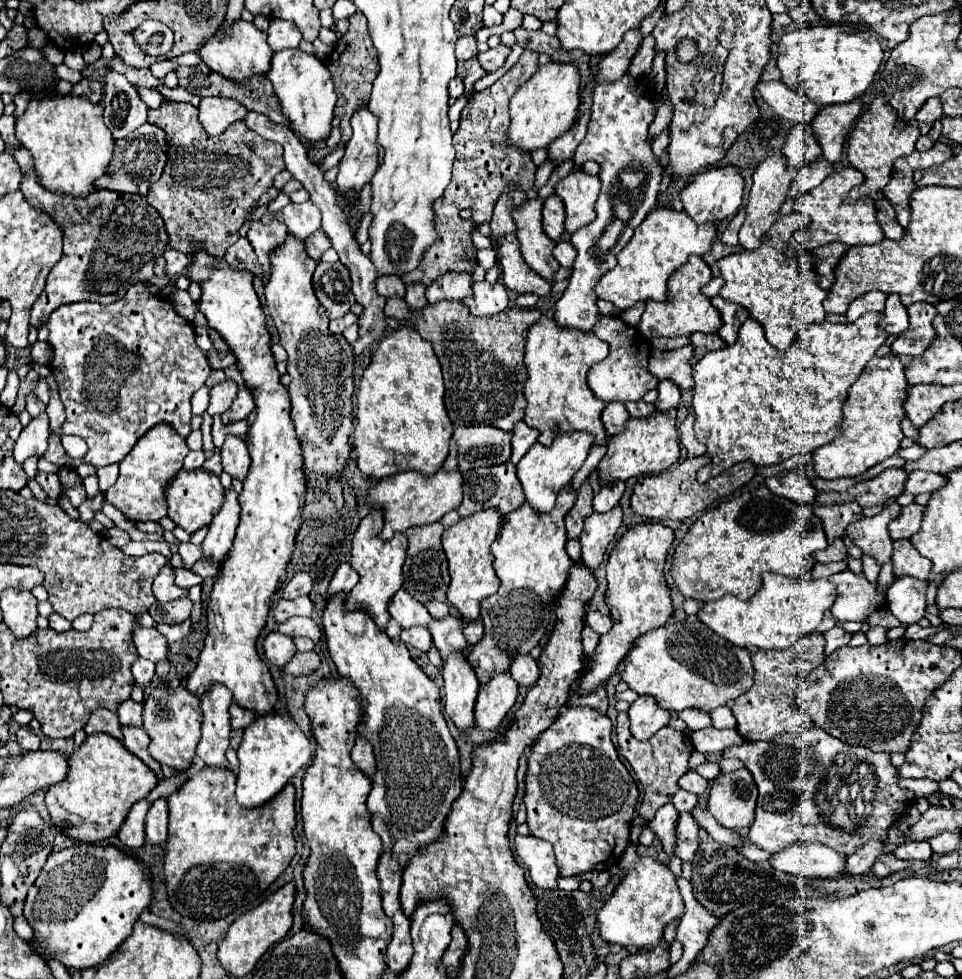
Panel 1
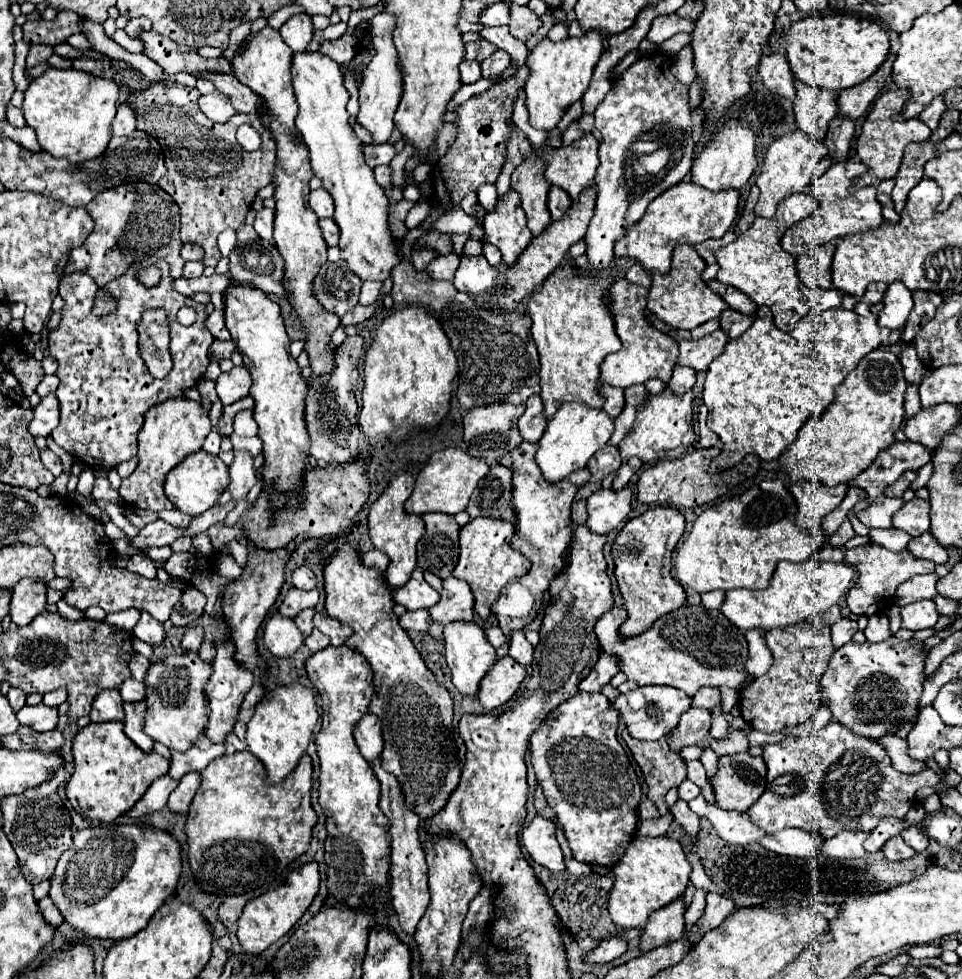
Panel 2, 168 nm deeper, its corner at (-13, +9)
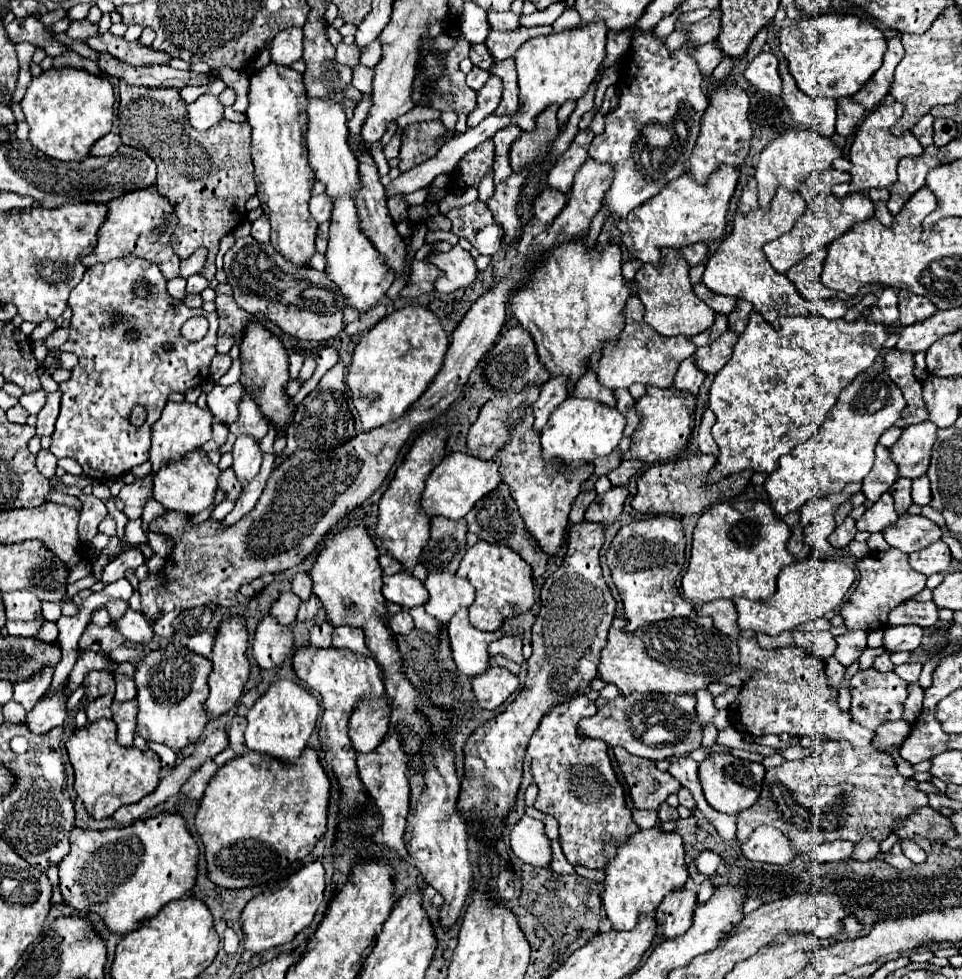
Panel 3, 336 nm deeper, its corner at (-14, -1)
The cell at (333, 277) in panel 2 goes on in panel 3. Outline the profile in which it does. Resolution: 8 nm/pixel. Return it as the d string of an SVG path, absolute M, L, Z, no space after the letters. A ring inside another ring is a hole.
M246 236L246 238L238 238L236 242L234 242L234 246L226 252L226 256L224 256L224 272L226 272L226 276L228 276L228 284L232 286L232 290L234 290L234 300L238 302L238 306L240 308L244 308L248 314L264 314L264 316L268 316L272 322L276 322L286 334L290 334L290 336L296 336L296 338L302 338L302 340L328 340L328 338L334 338L338 332L342 332L342 328L344 328L344 324L342 324L342 320L344 320L344 308L346 308L346 296L340 292L340 288L336 286L336 282L334 280L330 280L324 272L320 272L320 270L314 270L314 268L304 268L304 270L300 270L300 266L292 266L292 262L284 262L284 258L280 258L280 254L276 254L276 250L272 250L272 246L270 244L260 244L260 242L256 242L252 236Z

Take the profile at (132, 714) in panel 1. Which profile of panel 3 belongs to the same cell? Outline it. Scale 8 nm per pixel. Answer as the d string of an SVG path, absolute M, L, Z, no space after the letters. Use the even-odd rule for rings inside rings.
M116 676L116 702L128 702L128 700L134 700L138 694L136 690L136 682L130 680L130 678L124 678L124 676Z

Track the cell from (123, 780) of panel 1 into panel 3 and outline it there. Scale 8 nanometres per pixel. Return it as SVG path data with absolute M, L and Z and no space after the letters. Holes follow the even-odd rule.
M100 720L88 724L82 730L76 730L68 738L66 750L76 774L74 792L84 802L86 812L94 820L104 820L112 816L118 808L140 802L144 796L152 794L152 790L156 790L160 782L162 762L158 754L154 754L152 750L120 746L116 740L114 720Z

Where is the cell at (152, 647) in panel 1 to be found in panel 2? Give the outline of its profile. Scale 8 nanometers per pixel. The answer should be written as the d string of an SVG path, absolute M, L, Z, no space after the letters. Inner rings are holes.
M141 610L141 618L135 624L135 628L133 628L133 636L139 638L139 640L143 640L143 642L147 642L147 644L151 644L151 646L153 644L161 644L165 640L163 624L157 622L151 614L147 614L147 612Z

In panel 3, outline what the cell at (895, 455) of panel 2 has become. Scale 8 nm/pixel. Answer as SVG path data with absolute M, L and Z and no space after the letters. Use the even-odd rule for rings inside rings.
M882 444L876 446L876 462L868 478L862 482L862 492L870 502L876 502L898 480L898 464L890 458L890 450Z

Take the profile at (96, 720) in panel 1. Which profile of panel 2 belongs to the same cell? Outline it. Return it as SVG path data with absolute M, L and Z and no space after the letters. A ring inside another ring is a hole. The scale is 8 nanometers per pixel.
M103 690L93 700L89 718L91 722L111 722L111 720L123 720L123 700L119 696L119 690Z

